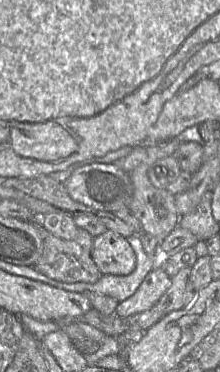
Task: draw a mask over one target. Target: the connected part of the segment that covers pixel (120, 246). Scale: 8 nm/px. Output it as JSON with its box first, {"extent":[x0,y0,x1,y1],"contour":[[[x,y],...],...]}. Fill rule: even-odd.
{"extent":[92,228,136,275],"contour":[[[108,228],[93,238],[92,259],[102,274],[128,275],[136,268],[136,254],[127,238]]]}

